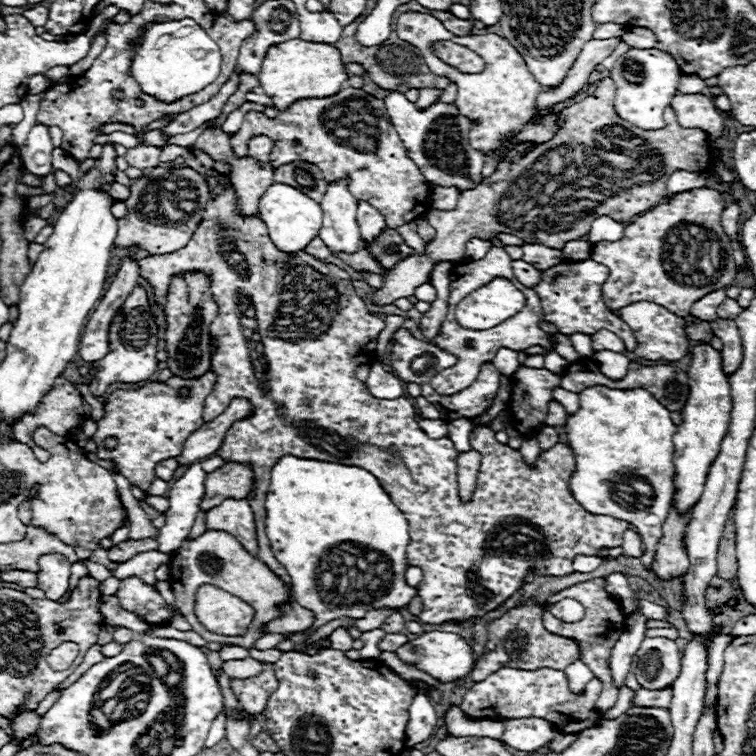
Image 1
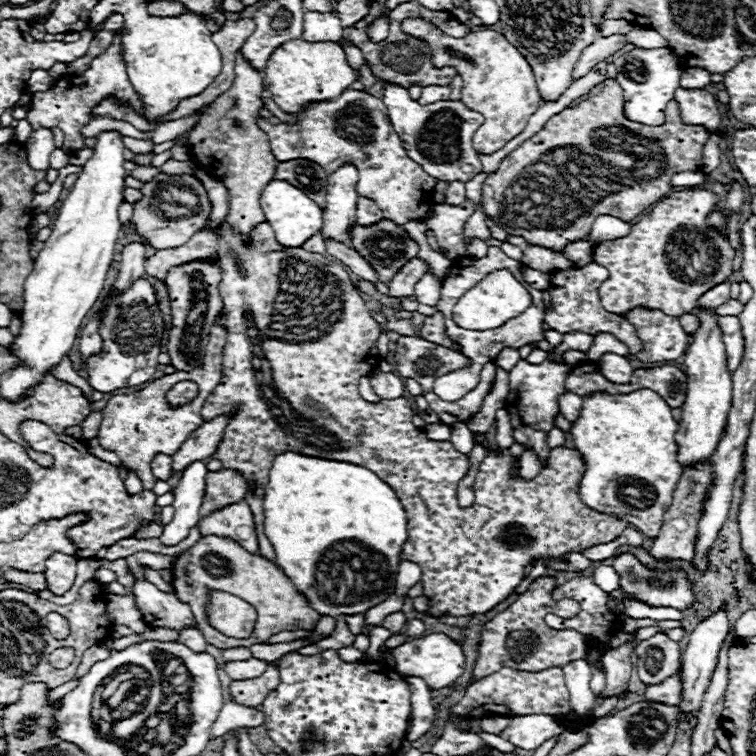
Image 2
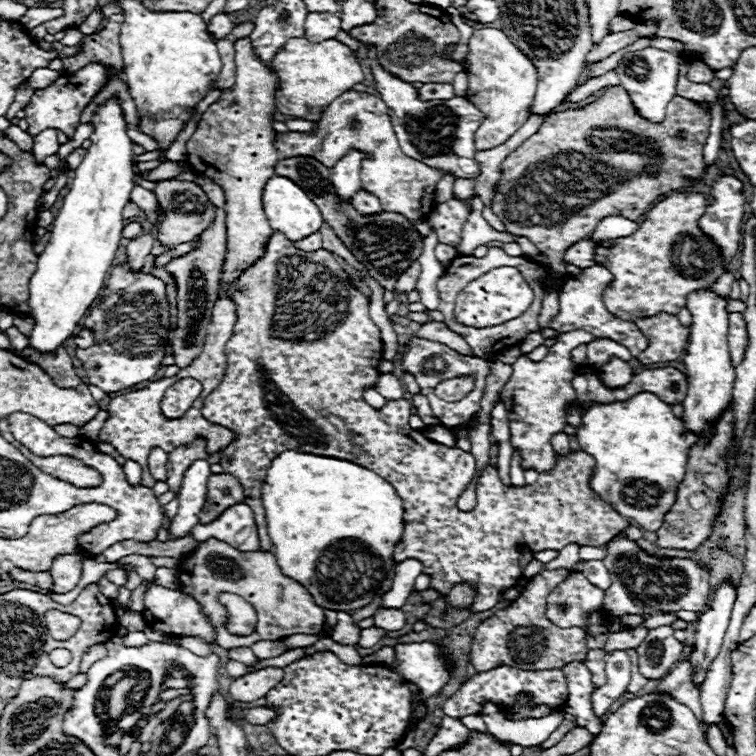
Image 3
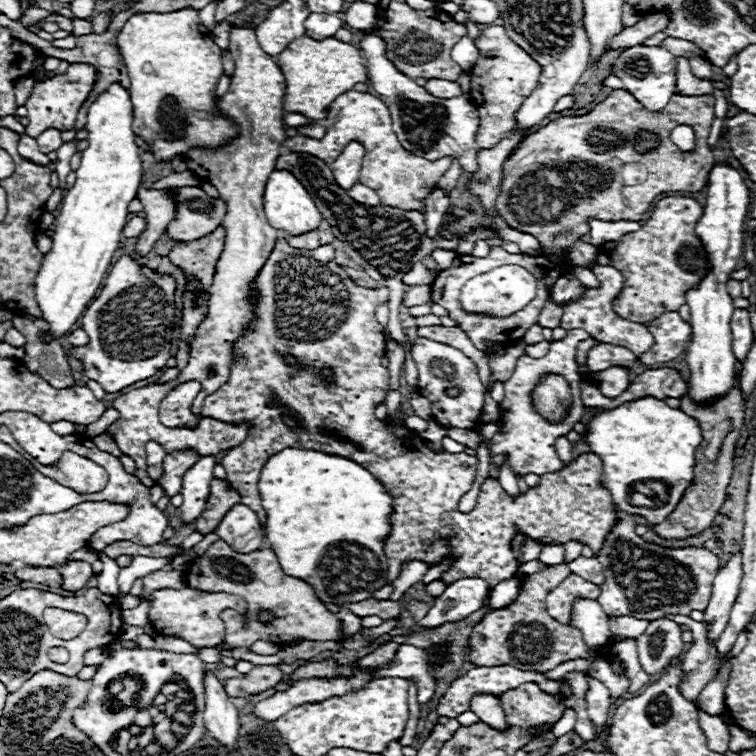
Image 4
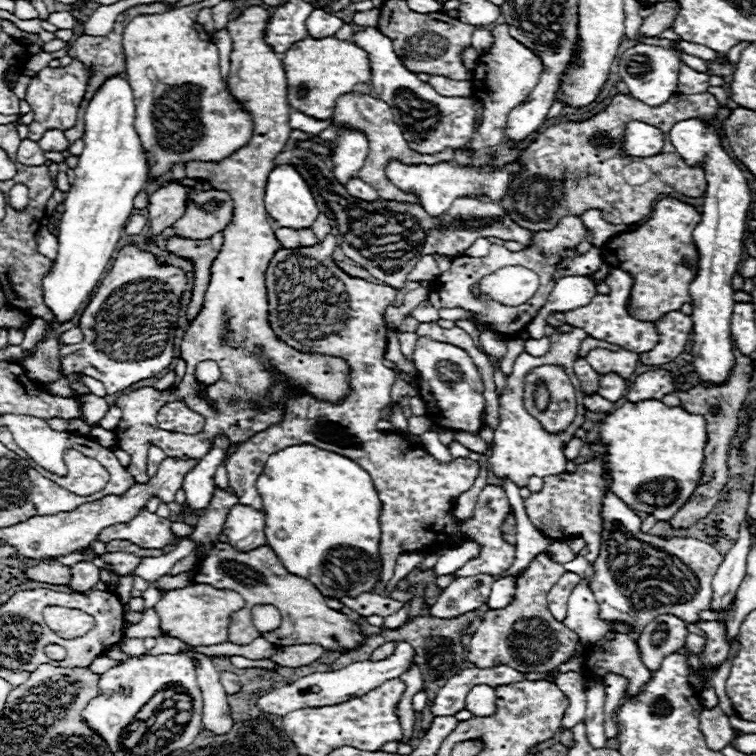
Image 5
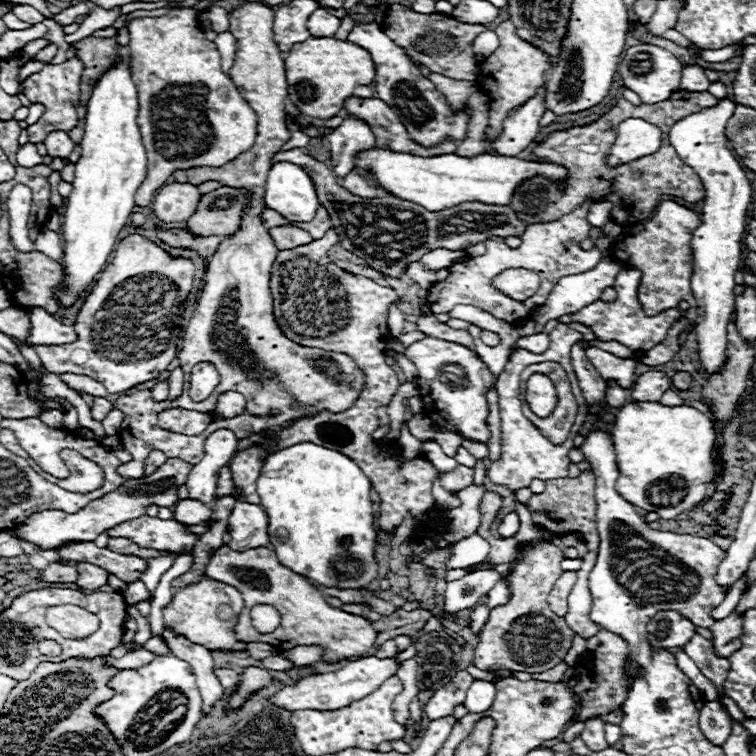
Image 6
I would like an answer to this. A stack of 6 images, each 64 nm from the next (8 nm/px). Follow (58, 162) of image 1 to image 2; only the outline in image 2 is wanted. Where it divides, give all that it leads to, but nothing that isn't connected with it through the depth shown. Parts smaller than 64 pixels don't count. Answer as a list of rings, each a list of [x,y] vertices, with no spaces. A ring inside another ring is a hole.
[[[56,148],[51,154],[49,162],[50,168],[59,170],[62,167],[69,165],[69,156],[62,149]]]

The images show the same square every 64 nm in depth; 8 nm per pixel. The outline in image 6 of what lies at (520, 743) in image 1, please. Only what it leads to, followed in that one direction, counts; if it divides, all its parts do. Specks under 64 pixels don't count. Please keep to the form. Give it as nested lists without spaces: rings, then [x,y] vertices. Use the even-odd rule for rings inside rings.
[[[476,680],[468,688],[468,696],[466,696],[464,706],[468,708],[468,712],[486,712],[492,706],[494,696],[496,696],[496,690],[494,690],[492,682]]]

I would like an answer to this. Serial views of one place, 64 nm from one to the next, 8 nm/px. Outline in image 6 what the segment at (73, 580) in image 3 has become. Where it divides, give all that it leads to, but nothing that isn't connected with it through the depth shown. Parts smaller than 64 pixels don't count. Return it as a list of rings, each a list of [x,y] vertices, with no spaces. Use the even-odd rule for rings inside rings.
[[[80,562],[76,564],[76,570],[78,570],[78,580],[76,584],[80,588],[86,588],[86,590],[98,590],[100,586],[106,584],[106,576],[110,572],[94,566],[94,564],[88,564],[88,562]]]

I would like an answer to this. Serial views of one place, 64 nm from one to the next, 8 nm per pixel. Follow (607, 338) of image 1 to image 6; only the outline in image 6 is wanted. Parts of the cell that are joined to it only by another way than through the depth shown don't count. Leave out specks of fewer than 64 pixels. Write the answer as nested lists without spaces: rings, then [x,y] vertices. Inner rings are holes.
[[[594,346],[587,348],[585,353],[604,380],[616,380],[622,388],[630,388],[634,384],[636,358],[618,358]]]

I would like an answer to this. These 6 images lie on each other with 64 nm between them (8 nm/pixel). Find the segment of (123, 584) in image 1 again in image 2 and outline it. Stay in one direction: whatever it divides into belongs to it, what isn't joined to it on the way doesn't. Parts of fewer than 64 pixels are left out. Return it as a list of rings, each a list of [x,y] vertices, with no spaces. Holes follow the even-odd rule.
[[[136,580],[128,592],[136,596],[136,608],[142,612],[148,626],[176,630],[182,630],[186,624],[194,626],[190,606],[178,602],[174,594],[164,594],[146,580]]]

